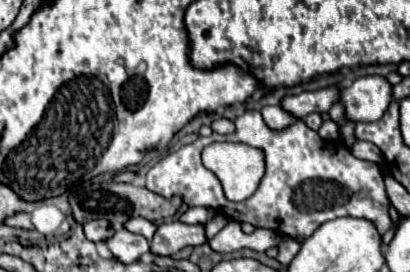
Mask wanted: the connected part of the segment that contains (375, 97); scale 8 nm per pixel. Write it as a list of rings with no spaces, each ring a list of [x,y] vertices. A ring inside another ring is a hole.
[[[381,75],[361,77],[341,91],[341,101],[345,105],[347,119],[355,123],[377,121],[393,101],[393,87]]]

